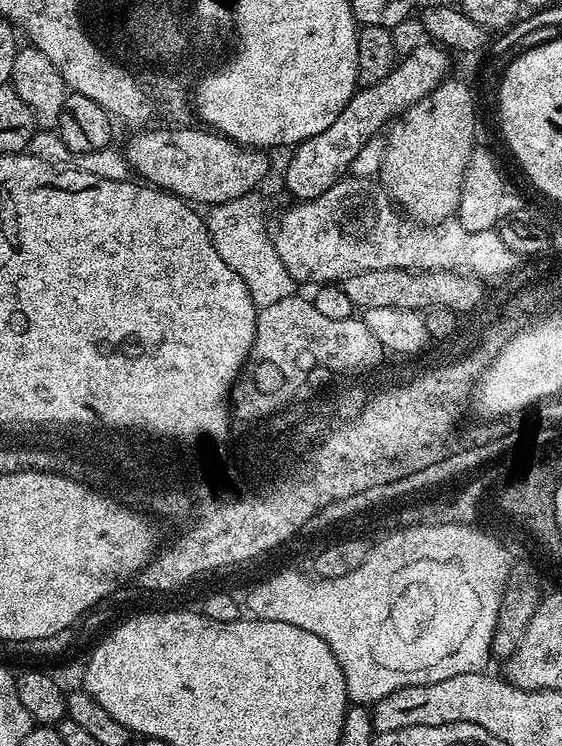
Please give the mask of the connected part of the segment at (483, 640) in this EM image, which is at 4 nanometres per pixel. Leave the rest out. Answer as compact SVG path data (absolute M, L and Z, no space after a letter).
M420 528L419 531L404 532L403 535L393 537L393 540L388 540L382 549L376 556L371 556L364 567L360 568L360 571L354 572L351 576L346 576L342 580L334 580L332 583L319 583L308 584L307 580L299 578L292 578L283 580L272 580L271 583L264 584L261 587L256 583L251 585L251 589L248 592L248 604L246 600L246 608L248 608L253 617L257 620L273 620L274 622L290 622L290 626L298 626L302 630L310 630L310 634L318 634L318 638L322 638L322 642L326 642L326 646L330 646L330 650L334 654L334 658L338 658L338 664L342 666L344 671L344 677L346 678L346 684L348 686L348 698L353 705L356 706L371 706L379 702L382 698L386 698L390 694L394 694L398 690L403 688L409 688L410 686L422 686L423 684L433 684L434 682L446 682L446 678L454 678L454 674L466 674L467 672L479 672L485 667L484 663L487 662L488 656L492 652L492 636L498 630L498 625L502 620L502 613L500 607L502 606L502 600L505 597L505 588L507 586L507 576L505 575L505 554L500 551L500 548L496 544L492 543L492 540L487 536L481 536L478 532L468 531L468 528Z

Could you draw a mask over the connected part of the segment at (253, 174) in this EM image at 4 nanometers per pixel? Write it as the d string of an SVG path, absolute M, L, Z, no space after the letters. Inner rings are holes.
M203 127L151 128L133 131L136 133L129 138L128 145L123 145L131 171L151 187L163 188L193 205L211 206L237 200L255 193L268 176L267 151L245 148Z

